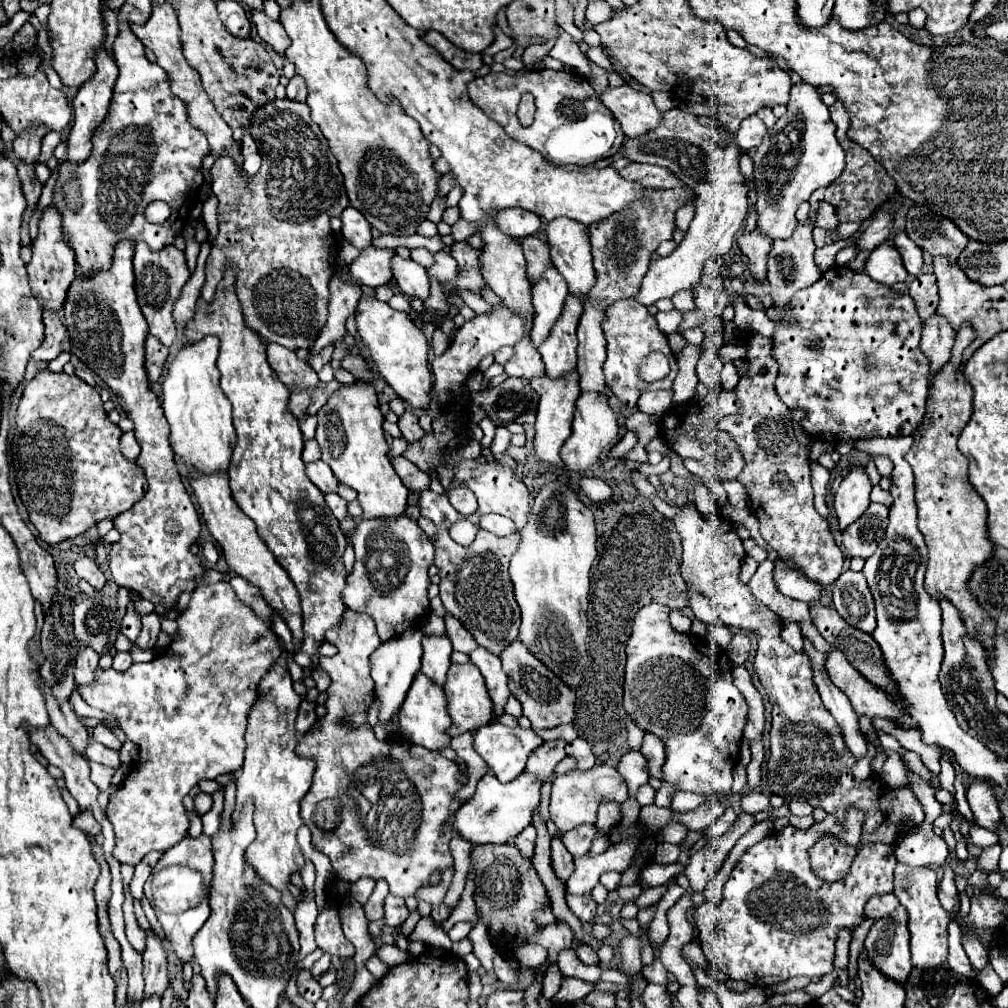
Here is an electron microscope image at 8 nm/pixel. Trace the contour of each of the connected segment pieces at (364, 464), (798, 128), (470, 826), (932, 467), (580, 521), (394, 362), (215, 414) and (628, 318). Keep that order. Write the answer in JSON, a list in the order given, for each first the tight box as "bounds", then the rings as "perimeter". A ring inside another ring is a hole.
[{"bounds":[316,383,408,519],"perimeter":[[[368,383],[340,385],[318,411],[316,441],[322,449],[322,461],[330,465],[340,483],[350,485],[358,493],[358,501],[366,519],[394,517],[404,513],[408,489],[402,485],[388,459],[388,443],[382,429],[384,415],[378,407],[378,395]]]},{"bounds":[746,81,844,239],"perimeter":[[[798,81],[792,85],[790,99],[786,103],[788,111],[776,121],[772,129],[764,135],[762,143],[754,147],[752,151],[746,151],[746,155],[754,161],[754,177],[756,177],[756,189],[758,189],[758,227],[770,235],[770,239],[788,239],[794,233],[796,227],[796,209],[800,203],[808,201],[812,191],[820,187],[828,187],[834,183],[840,173],[844,171],[844,149],[836,139],[836,125],[830,119],[828,107],[820,99],[820,87],[810,85],[806,81]]]},{"bounds":[452,771,542,845],"perimeter":[[[526,771],[512,783],[500,783],[494,773],[486,773],[478,781],[476,795],[454,813],[452,829],[474,845],[478,843],[504,845],[532,823],[532,813],[536,811],[534,807],[538,807],[540,803],[540,789],[542,783],[532,773]]]},{"bounds":[904,323,994,651],"perimeter":[[[962,323],[956,333],[952,357],[930,379],[926,415],[922,417],[920,427],[912,433],[914,443],[904,459],[910,463],[916,477],[918,529],[928,547],[924,587],[930,591],[930,595],[938,597],[940,593],[950,599],[954,607],[960,607],[962,619],[966,619],[970,633],[986,647],[986,651],[990,651],[994,645],[994,621],[988,619],[986,611],[982,611],[978,603],[974,603],[974,597],[966,591],[966,581],[970,579],[974,567],[984,563],[992,551],[986,531],[986,505],[970,485],[966,457],[956,447],[956,439],[972,415],[972,387],[962,375],[962,351],[972,343],[974,337],[974,329],[968,323]]]},{"bounds":[508,481,596,687],"perimeter":[[[550,481],[532,499],[528,523],[520,529],[520,537],[518,551],[512,555],[508,567],[514,597],[522,613],[518,639],[552,673],[558,673],[564,683],[578,687],[588,655],[586,611],[590,567],[596,557],[594,515],[568,485]]]},{"bounds":[356,297,432,409],"perimeter":[[[362,297],[358,303],[356,325],[362,341],[370,347],[370,355],[378,367],[378,373],[388,385],[404,399],[412,409],[428,409],[432,401],[432,373],[428,363],[428,341],[424,333],[414,325],[408,313],[392,309],[388,303],[380,303],[372,297]]]},{"bounds":[162,337,236,475],"perimeter":[[[204,337],[194,345],[178,351],[164,379],[162,409],[170,425],[170,447],[174,455],[192,473],[212,475],[228,471],[232,451],[236,447],[236,433],[232,427],[232,407],[220,389],[220,371],[216,367],[218,339]]]},{"bounds":[602,298,676,407],"perimeter":[[[633,298],[620,299],[608,307],[606,311],[606,319],[602,321],[602,331],[606,335],[606,363],[604,363],[604,373],[606,373],[606,385],[612,389],[612,393],[628,407],[636,407],[638,397],[646,391],[646,389],[672,389],[672,381],[676,377],[676,357],[672,355],[666,335],[658,329],[656,319],[648,313],[645,306],[641,305]],[[650,351],[662,351],[668,359],[670,359],[670,369],[668,377],[658,381],[658,383],[642,383],[638,379],[638,363],[650,353]]]}]

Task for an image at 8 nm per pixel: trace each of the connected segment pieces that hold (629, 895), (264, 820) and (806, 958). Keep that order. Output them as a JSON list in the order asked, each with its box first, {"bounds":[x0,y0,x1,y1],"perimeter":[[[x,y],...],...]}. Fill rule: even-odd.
[{"bounds":[616,885,642,903],"perimeter":[[[628,885],[628,887],[620,887],[616,889],[618,891],[618,897],[624,901],[624,903],[630,903],[630,901],[636,901],[638,895],[642,893],[642,889],[638,885]]]},{"bounds":[236,651,314,911],"perimeter":[[[286,651],[274,663],[274,667],[258,683],[258,699],[250,709],[248,729],[246,729],[246,759],[238,773],[236,803],[242,805],[248,797],[254,799],[254,827],[256,839],[246,849],[248,863],[258,871],[258,875],[282,891],[282,903],[294,911],[298,905],[288,891],[290,873],[300,871],[304,865],[304,855],[296,841],[296,831],[302,825],[300,799],[306,795],[312,783],[314,761],[302,759],[294,753],[298,745],[298,733],[294,731],[294,719],[302,703],[302,695],[294,691],[292,677],[286,667]]]},{"bounds":[694,807,896,987],"perimeter":[[[850,807],[848,813],[846,813],[846,823],[844,823],[844,827],[840,827],[840,825],[836,823],[836,819],[834,819],[832,815],[828,815],[828,820],[824,819],[821,822],[815,822],[808,831],[800,831],[800,829],[788,825],[788,827],[784,827],[782,831],[774,831],[774,833],[770,833],[768,837],[764,837],[760,843],[748,847],[748,849],[744,851],[744,855],[740,855],[740,859],[736,861],[736,865],[734,865],[734,869],[732,869],[732,873],[730,873],[730,879],[728,879],[728,883],[726,883],[726,887],[724,887],[724,899],[722,899],[722,903],[720,903],[714,911],[708,911],[706,919],[694,919],[694,921],[696,921],[696,927],[698,927],[698,931],[700,931],[700,941],[702,941],[702,947],[704,947],[704,953],[706,953],[706,957],[708,957],[708,961],[710,961],[718,971],[726,973],[730,979],[742,979],[742,981],[748,981],[750,985],[758,985],[758,987],[766,987],[766,985],[772,985],[772,983],[780,983],[780,981],[786,981],[788,977],[800,977],[800,975],[804,975],[804,977],[824,977],[826,973],[832,973],[832,971],[834,971],[834,943],[836,943],[836,937],[838,937],[838,929],[840,929],[840,927],[852,929],[854,925],[860,925],[860,923],[864,921],[864,905],[868,903],[868,899],[870,899],[872,895],[890,893],[892,887],[894,887],[894,885],[892,885],[892,879],[894,879],[892,875],[894,875],[894,867],[896,867],[894,847],[886,847],[886,845],[882,845],[882,843],[866,843],[866,845],[862,845],[860,842],[862,817],[864,817],[864,815],[862,815],[860,809]],[[824,834],[845,840],[848,845],[854,846],[858,850],[854,861],[852,861],[852,865],[850,865],[850,869],[848,869],[848,875],[846,875],[844,879],[840,879],[840,881],[834,881],[834,883],[816,879],[816,875],[814,875],[814,871],[812,871],[812,867],[810,867],[808,849],[814,847],[814,843]]]}]

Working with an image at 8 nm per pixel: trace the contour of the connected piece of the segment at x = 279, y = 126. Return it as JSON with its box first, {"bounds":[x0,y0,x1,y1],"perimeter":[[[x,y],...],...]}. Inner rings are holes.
{"bounds":[202,99,348,351],"perimeter":[[[274,99],[274,101],[268,101],[266,105],[258,107],[254,117],[252,117],[252,123],[250,123],[250,131],[252,131],[252,139],[258,143],[258,149],[260,149],[260,157],[262,157],[262,167],[260,171],[250,177],[248,181],[242,179],[242,175],[238,173],[236,165],[232,161],[216,161],[210,169],[212,173],[212,191],[218,199],[218,235],[216,239],[212,241],[212,249],[210,249],[210,255],[206,259],[206,283],[202,287],[202,297],[212,301],[214,299],[214,291],[216,291],[216,281],[222,279],[224,275],[224,267],[232,267],[234,273],[236,273],[236,293],[238,293],[238,299],[244,307],[244,313],[246,313],[246,323],[250,329],[254,329],[256,333],[260,333],[268,343],[278,343],[282,347],[288,347],[292,351],[296,349],[310,349],[320,333],[320,329],[324,327],[326,323],[326,315],[328,315],[328,309],[326,309],[326,303],[328,303],[328,281],[330,281],[330,275],[334,271],[334,257],[336,257],[336,241],[334,241],[334,235],[332,235],[332,229],[330,229],[330,217],[340,217],[342,211],[346,209],[348,205],[348,199],[346,199],[346,191],[344,191],[344,179],[342,179],[342,173],[338,169],[338,163],[336,163],[336,157],[330,153],[328,149],[328,143],[320,131],[320,127],[310,119],[310,107],[306,103],[296,103],[296,101],[290,101],[290,99]]]}

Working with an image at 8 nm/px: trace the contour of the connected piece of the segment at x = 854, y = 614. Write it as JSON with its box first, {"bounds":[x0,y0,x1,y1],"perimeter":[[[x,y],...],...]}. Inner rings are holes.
{"bounds":[832,571,876,633],"perimeter":[[[844,571],[832,585],[834,607],[842,615],[842,619],[866,633],[872,633],[876,627],[874,615],[874,599],[866,585],[862,573]]]}

